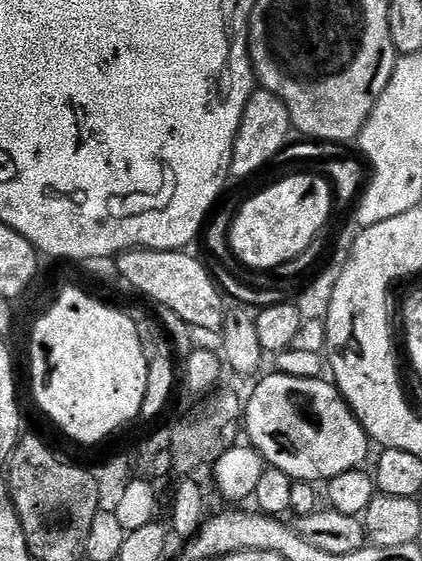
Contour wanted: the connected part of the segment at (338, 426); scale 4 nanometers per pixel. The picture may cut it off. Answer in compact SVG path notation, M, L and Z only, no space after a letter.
M270 372L270 375L263 375L256 383L258 383L250 398L244 404L244 432L252 437L250 440L251 445L261 453L263 460L267 463L269 467L276 468L278 470L283 470L284 474L288 474L293 481L308 481L310 483L316 484L321 482L328 482L332 477L338 474L347 473L348 470L354 468L362 468L365 465L365 461L368 458L368 446L370 447L370 439L365 430L363 430L362 424L354 416L354 412L351 411L350 407L346 404L342 397L342 393L337 388L337 385L332 383L326 378L306 378L306 377L294 377L292 375L287 375L280 372Z

